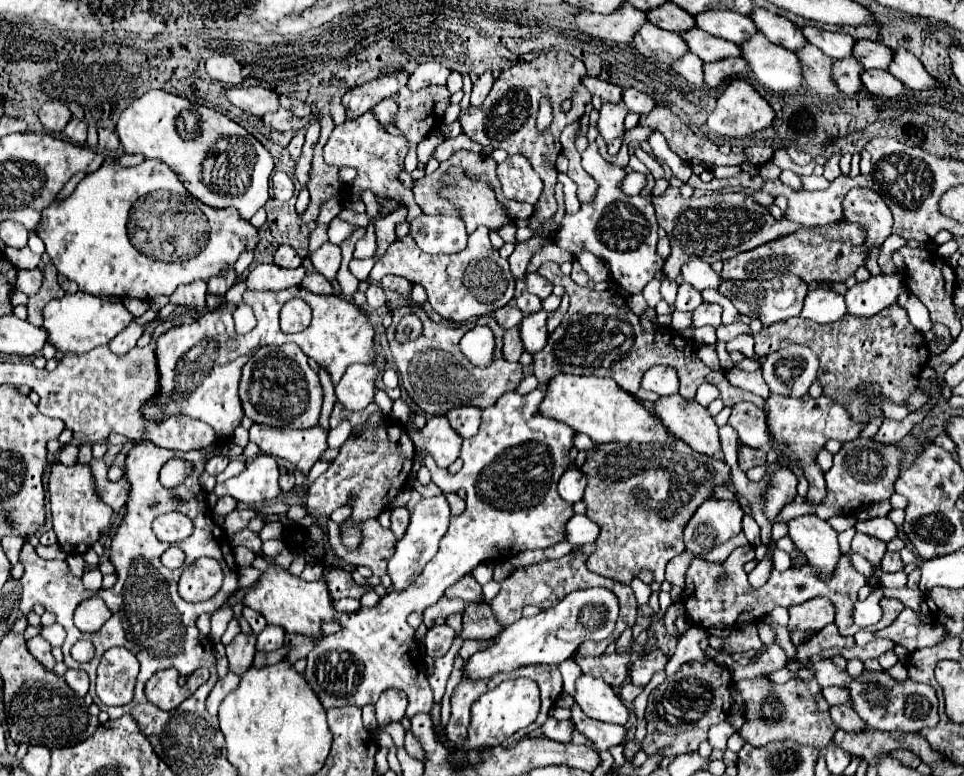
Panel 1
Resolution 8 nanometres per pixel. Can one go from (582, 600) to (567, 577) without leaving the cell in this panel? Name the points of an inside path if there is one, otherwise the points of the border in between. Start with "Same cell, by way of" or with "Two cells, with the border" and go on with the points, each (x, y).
Two cells, with the border (542, 610), (554, 607), (561, 599), (564, 599), (573, 591), (605, 588), (617, 597), (620, 614)

